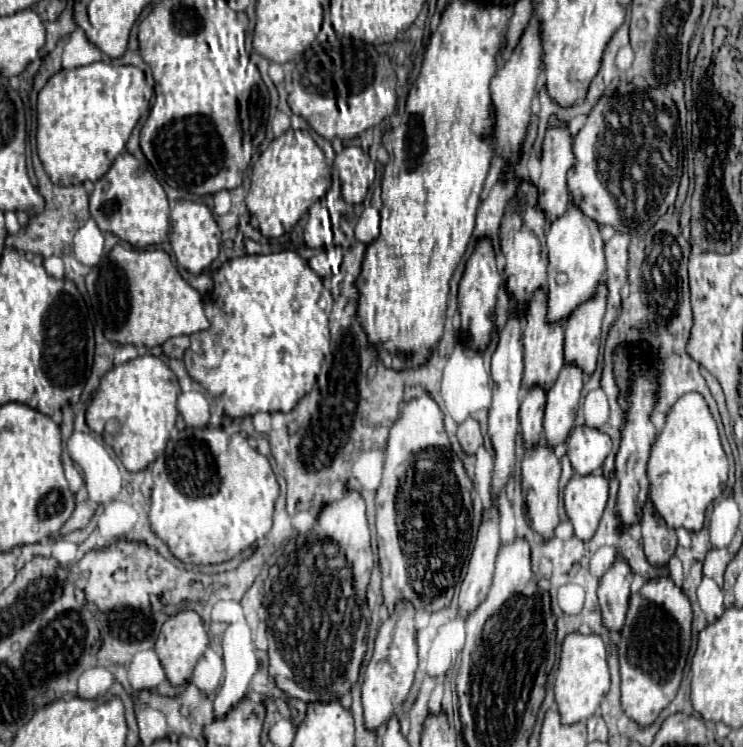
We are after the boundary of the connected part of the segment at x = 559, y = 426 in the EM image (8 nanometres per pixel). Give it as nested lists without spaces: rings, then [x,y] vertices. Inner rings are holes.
[[[565,364],[561,376],[557,376],[553,388],[547,392],[545,408],[545,436],[549,446],[565,442],[577,414],[577,404],[583,388],[583,372],[575,364]]]

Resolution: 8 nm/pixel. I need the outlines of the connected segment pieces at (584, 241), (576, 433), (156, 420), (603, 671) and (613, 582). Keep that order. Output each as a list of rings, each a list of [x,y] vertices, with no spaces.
[[[571,204],[563,216],[549,224],[547,250],[549,250],[547,320],[559,322],[567,320],[567,316],[573,312],[577,304],[591,298],[599,280],[605,274],[605,242],[601,238],[601,226],[595,220],[589,220],[589,216],[581,212],[581,208]]]
[[[577,426],[573,428],[567,440],[567,454],[571,466],[577,474],[591,474],[597,472],[609,454],[611,438],[605,432],[591,428],[591,426]]]
[[[153,354],[137,356],[113,366],[101,378],[99,390],[87,408],[87,426],[103,436],[129,472],[139,472],[165,451],[169,432],[177,422],[179,392],[177,376],[163,360]]]
[[[579,632],[567,634],[561,646],[559,670],[555,678],[555,702],[559,706],[561,722],[563,724],[583,722],[587,728],[587,720],[597,712],[609,688],[611,688],[611,676],[607,666],[607,650],[601,636],[599,634],[583,636]]]
[[[617,556],[615,562],[603,574],[597,590],[599,606],[603,612],[603,624],[609,630],[621,630],[625,622],[631,582],[633,582],[633,570],[621,556]]]

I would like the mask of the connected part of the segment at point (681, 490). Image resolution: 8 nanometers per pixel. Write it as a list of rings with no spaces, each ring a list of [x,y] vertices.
[[[689,392],[681,396],[673,408],[667,414],[665,428],[657,436],[655,444],[651,446],[651,458],[647,466],[647,476],[651,482],[649,498],[655,504],[655,510],[661,514],[661,518],[669,524],[669,528],[687,528],[687,530],[701,530],[705,520],[707,506],[721,496],[721,488],[727,482],[727,458],[721,446],[721,438],[717,432],[717,424],[713,420],[713,414],[709,412],[709,406],[705,404],[705,398],[699,392]]]

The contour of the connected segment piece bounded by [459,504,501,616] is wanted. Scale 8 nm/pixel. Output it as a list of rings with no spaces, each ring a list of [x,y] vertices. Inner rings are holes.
[[[495,504],[483,510],[477,542],[469,560],[467,574],[459,592],[459,612],[471,614],[487,596],[495,572],[495,558],[499,552],[499,510]]]

